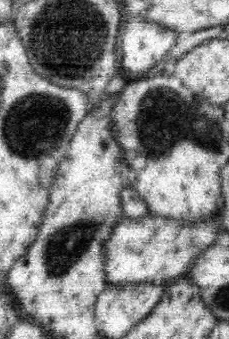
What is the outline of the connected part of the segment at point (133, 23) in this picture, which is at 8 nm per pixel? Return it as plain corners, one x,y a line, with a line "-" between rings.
129,16
125,28
118,34
120,68
135,78
145,78
152,74
151,68
161,62
176,40
174,32
149,24
144,18

